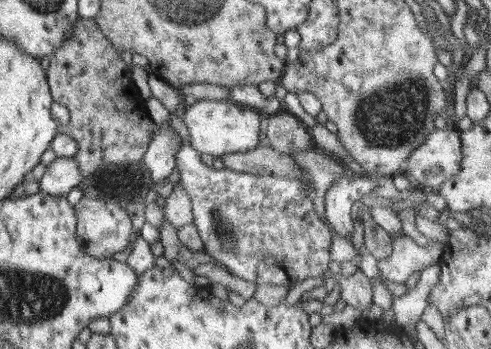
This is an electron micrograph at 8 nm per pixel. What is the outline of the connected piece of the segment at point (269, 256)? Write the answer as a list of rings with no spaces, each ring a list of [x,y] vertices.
[[[182,142],[176,156],[176,167],[181,174],[181,184],[183,188],[188,192],[189,198],[191,199],[191,206],[193,209],[193,223],[196,225],[200,237],[204,242],[206,248],[204,248],[205,253],[214,257],[214,259],[222,262],[224,265],[230,268],[231,274],[237,278],[249,281],[256,285],[258,284],[277,284],[282,285],[287,288],[287,291],[294,287],[298,282],[312,278],[320,277],[324,278],[324,273],[329,269],[331,257],[329,256],[329,247],[331,242],[330,230],[328,226],[324,224],[318,213],[314,210],[313,198],[308,196],[308,192],[303,191],[303,185],[306,182],[299,181],[297,174],[293,177],[279,177],[277,174],[254,174],[249,173],[249,171],[234,171],[228,168],[223,168],[218,170],[213,166],[207,166],[202,163],[200,158],[200,153],[191,146],[191,144],[186,144]]]

